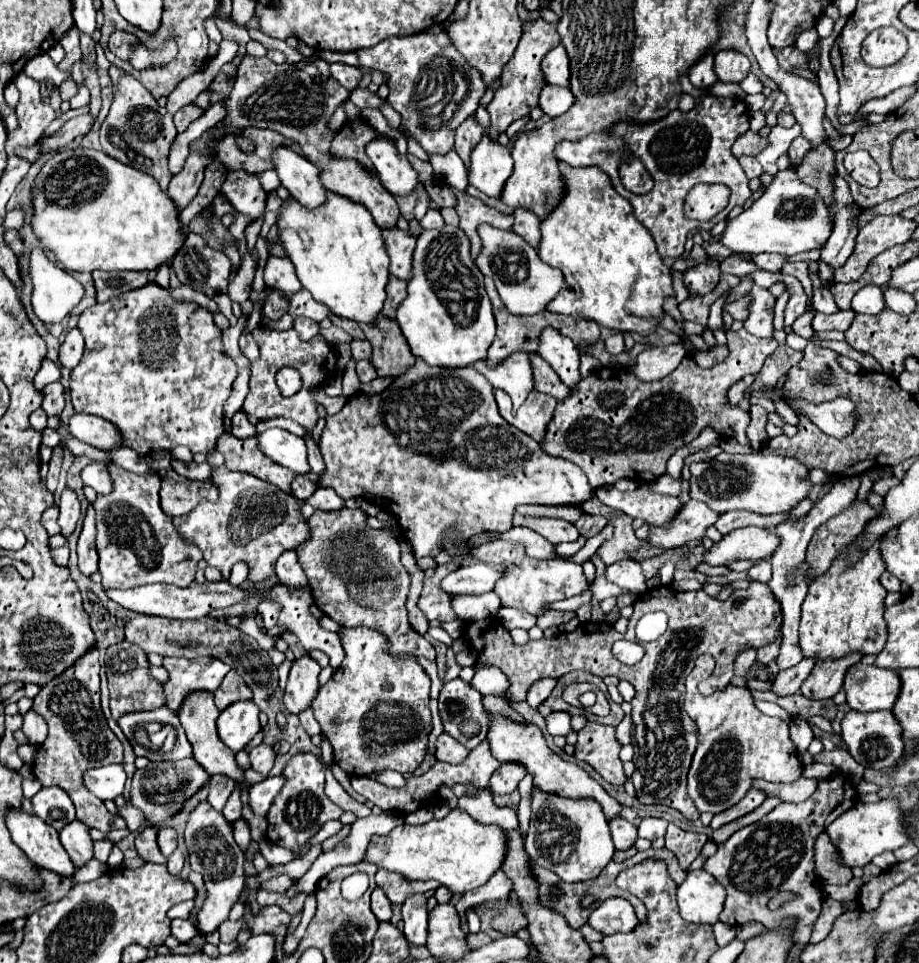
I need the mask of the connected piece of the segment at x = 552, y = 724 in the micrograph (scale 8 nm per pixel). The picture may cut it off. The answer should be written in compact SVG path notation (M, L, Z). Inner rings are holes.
M559 711L559 713L551 713L547 715L547 731L549 735L567 735L571 733L571 715L565 713L565 711Z

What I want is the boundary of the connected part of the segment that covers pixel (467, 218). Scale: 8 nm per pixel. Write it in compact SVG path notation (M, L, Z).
M455 191L455 195L457 195L457 201L459 201L457 207L455 207L457 213L459 213L459 219L461 219L461 225L459 227L469 237L469 243L471 243L471 259L475 261L477 255L481 253L481 249L483 249L481 239L477 235L477 227L482 223L487 223L499 229L509 230L514 220L512 216L504 215L498 210L488 207L480 199L467 195L467 193Z

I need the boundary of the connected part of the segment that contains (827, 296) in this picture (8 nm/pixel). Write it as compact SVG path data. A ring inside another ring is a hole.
M811 275L811 279L813 279L813 309L815 309L817 313L827 313L827 315L839 311L839 309L835 307L835 301L833 301L831 291L821 287L819 277L817 277L817 275Z

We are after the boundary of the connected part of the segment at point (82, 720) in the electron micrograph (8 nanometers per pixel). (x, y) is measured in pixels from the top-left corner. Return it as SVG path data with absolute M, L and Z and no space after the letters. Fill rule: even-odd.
M95 647L89 649L69 669L65 669L63 675L57 675L45 687L41 687L33 709L41 713L49 725L49 735L41 745L33 765L35 777L43 783L43 787L57 785L65 789L77 807L77 819L89 827L103 833L125 829L127 823L121 817L109 813L103 801L83 787L83 771L123 761L123 745L107 727L99 703L99 651Z

